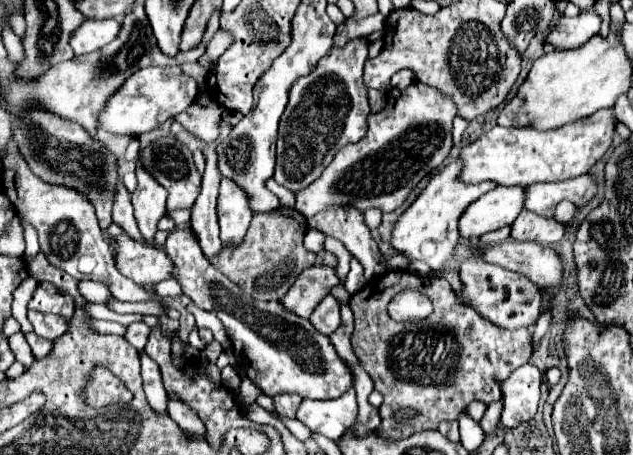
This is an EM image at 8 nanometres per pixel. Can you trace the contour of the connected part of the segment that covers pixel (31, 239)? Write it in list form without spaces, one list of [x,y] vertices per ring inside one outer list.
[[[20,218],[20,223],[24,229],[26,243],[25,255],[27,257],[34,257],[40,252],[40,245],[36,229],[31,224],[28,224],[24,219]]]

